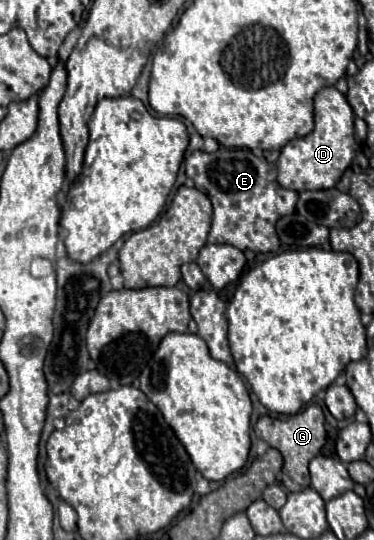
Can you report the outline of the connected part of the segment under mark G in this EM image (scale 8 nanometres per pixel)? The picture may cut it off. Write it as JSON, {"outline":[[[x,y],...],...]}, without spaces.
{"outline":[[[307,404],[301,412],[287,416],[287,418],[271,418],[271,416],[261,416],[255,424],[255,434],[263,438],[269,446],[277,448],[283,454],[283,474],[289,478],[287,488],[291,492],[303,490],[309,486],[309,470],[307,464],[311,458],[319,454],[319,450],[325,444],[325,418],[323,410],[317,404]]]}

